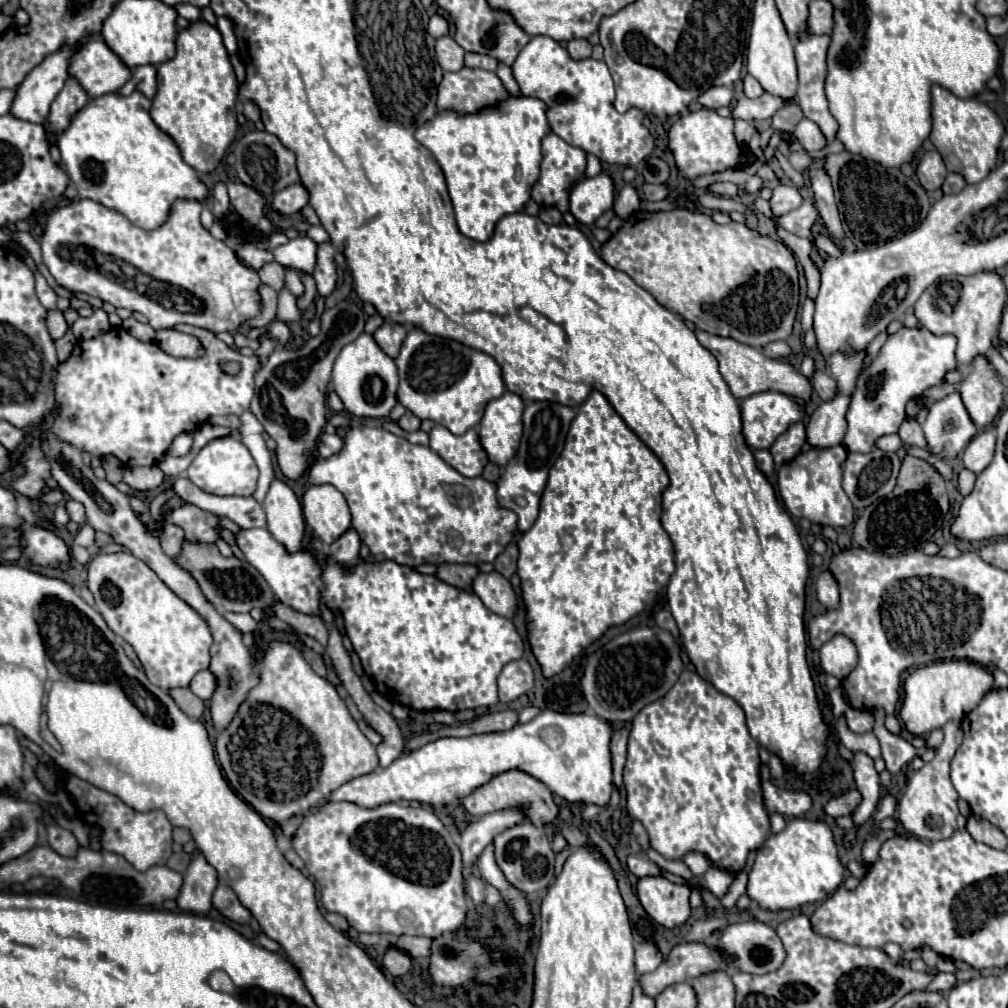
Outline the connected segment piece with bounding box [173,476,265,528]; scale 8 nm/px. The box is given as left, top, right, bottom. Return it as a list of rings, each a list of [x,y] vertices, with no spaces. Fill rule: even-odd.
[[[177,478],[173,482],[173,492],[179,494],[185,502],[199,506],[201,510],[213,512],[217,516],[231,518],[241,528],[265,528],[265,512],[255,498],[247,496],[213,496],[199,490],[187,478]]]

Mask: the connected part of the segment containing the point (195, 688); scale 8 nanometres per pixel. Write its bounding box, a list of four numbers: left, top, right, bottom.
[189,670,217,702]

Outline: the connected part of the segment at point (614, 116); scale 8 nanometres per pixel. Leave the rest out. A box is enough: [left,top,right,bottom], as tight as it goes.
[511,36,653,166]

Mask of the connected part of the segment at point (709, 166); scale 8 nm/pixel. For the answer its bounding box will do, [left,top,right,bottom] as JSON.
[669,108,747,180]

